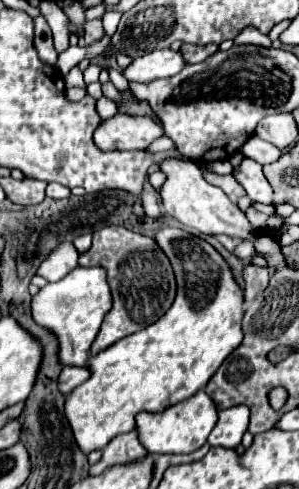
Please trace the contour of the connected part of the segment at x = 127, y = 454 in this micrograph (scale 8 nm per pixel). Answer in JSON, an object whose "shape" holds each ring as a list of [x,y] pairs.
{"shape":[[[133,429],[131,433],[121,433],[119,437],[113,437],[105,445],[103,457],[95,465],[89,467],[89,473],[103,473],[111,465],[121,465],[121,463],[137,461],[137,459],[143,459],[145,455],[147,455],[147,451],[139,443],[137,429]]]}

